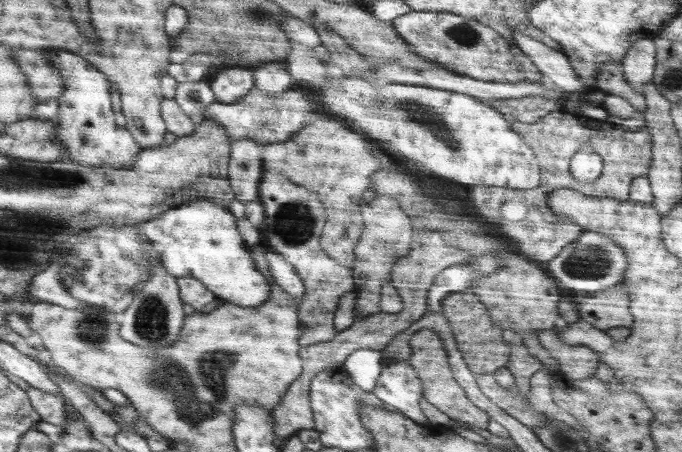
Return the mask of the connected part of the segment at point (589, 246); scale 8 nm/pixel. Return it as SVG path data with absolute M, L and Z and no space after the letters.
M583 230L576 240L564 246L547 264L548 273L552 273L552 278L560 282L560 287L569 296L576 293L604 292L618 286L626 278L628 267L631 266L627 253L618 241L592 230Z

